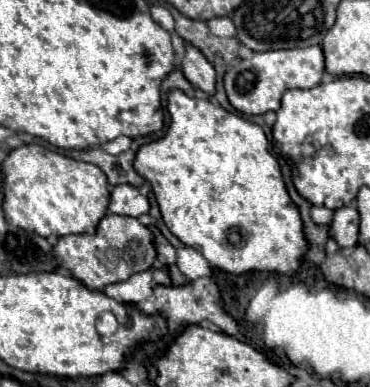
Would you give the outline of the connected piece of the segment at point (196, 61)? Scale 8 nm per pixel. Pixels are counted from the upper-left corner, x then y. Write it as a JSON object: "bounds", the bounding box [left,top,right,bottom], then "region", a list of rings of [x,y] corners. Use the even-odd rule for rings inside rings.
{"bounds":[181,46,215,94],"region":[[[185,46],[187,58],[181,60],[181,70],[185,74],[185,78],[199,86],[201,90],[205,90],[207,94],[215,92],[215,68],[207,62],[207,58],[203,58],[203,54],[199,54],[199,50],[191,50],[191,46]]]}

